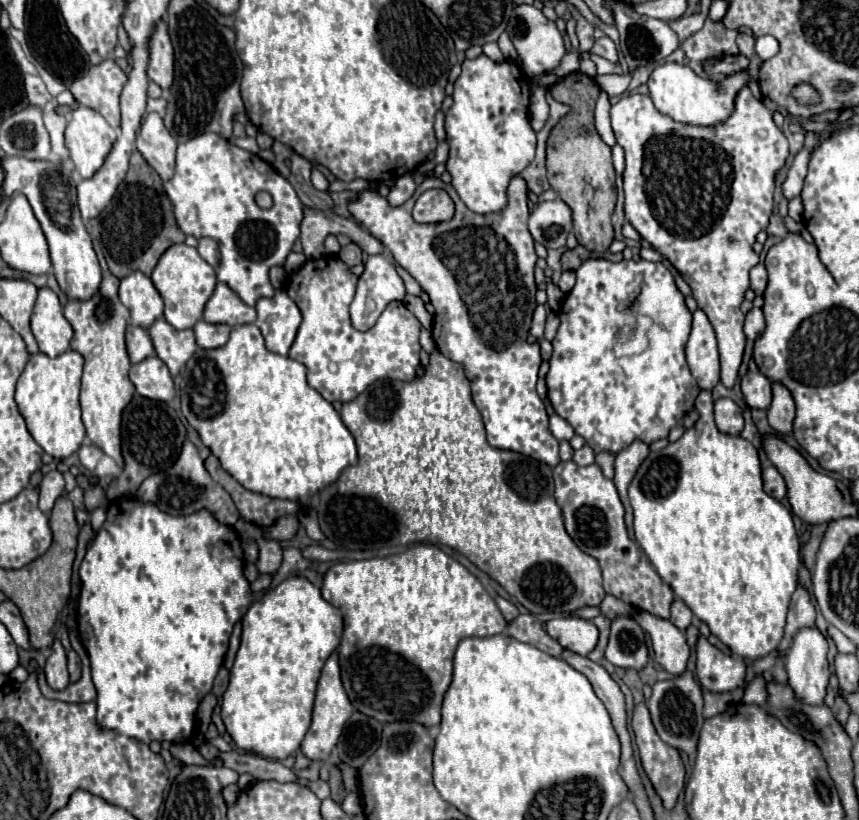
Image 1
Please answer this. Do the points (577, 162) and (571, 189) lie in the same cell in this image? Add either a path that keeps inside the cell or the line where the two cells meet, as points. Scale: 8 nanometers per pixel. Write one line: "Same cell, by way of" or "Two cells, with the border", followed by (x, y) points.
Same cell, by way of (577, 176)

